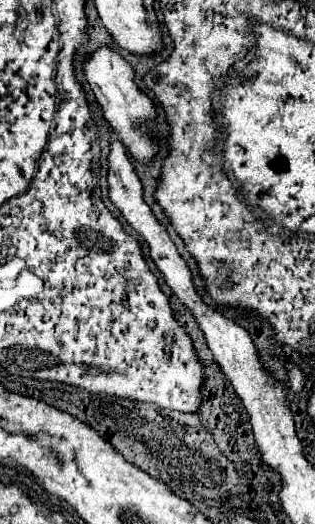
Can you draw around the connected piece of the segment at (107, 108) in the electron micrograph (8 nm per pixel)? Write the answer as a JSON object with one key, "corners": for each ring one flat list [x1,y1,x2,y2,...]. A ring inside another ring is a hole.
{"corners":[[101,45,83,59,83,71,85,71,85,79,91,85,99,105,103,107,105,119,115,129,115,133,119,135,123,145,129,149,131,157,137,161,149,163,153,159,153,155,157,153,157,145,149,137,143,137,145,131,141,131,139,125,147,119,155,119,155,107,153,107,151,99,145,93,141,93,141,89,135,85,133,67,125,61,125,57,117,49]]}

